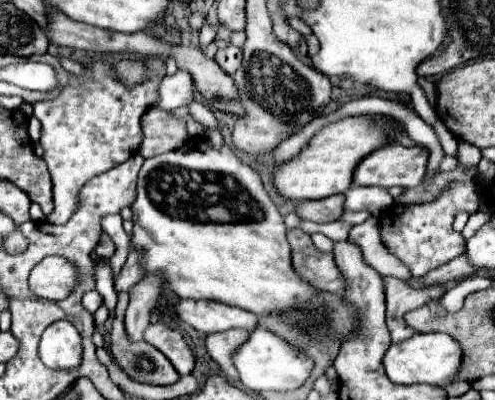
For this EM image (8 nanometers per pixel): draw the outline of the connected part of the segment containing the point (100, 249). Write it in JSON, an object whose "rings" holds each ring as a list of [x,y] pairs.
{"rings":[[[103,232],[101,238],[99,238],[99,244],[97,244],[97,248],[95,248],[95,254],[101,256],[101,258],[111,258],[113,252],[115,252],[115,246],[113,246],[111,238]]]}

